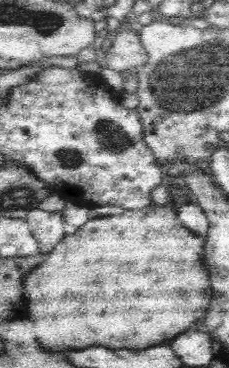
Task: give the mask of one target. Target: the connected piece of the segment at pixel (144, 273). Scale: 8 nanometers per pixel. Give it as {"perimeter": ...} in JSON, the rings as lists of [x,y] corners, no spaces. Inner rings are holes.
{"perimeter":[[[132,210],[90,219],[76,234],[65,235],[55,244],[54,252],[46,254],[47,260],[26,278],[22,289],[27,316],[18,320],[30,320],[28,326],[32,326],[34,340],[52,350],[84,346],[138,350],[156,346],[192,328],[196,320],[202,320],[208,312],[212,292],[208,270],[202,262],[204,242],[205,237],[180,224],[178,213],[158,218],[158,222],[132,222]],[[120,326],[128,326],[128,332],[116,332]]]}

